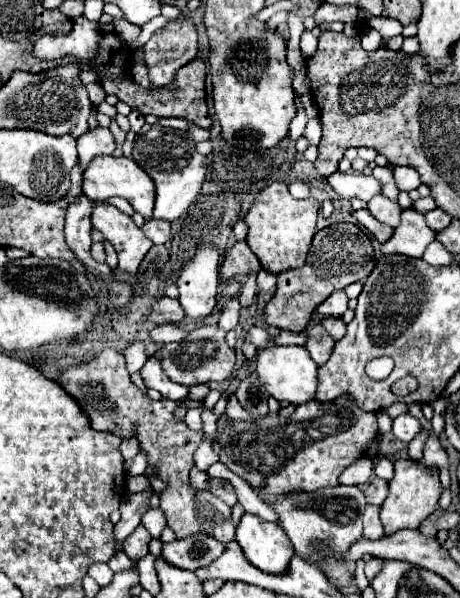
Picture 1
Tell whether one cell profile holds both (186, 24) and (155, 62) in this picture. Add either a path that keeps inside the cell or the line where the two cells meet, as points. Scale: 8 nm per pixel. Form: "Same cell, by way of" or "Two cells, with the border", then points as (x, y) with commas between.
Same cell, by way of (172, 55)

